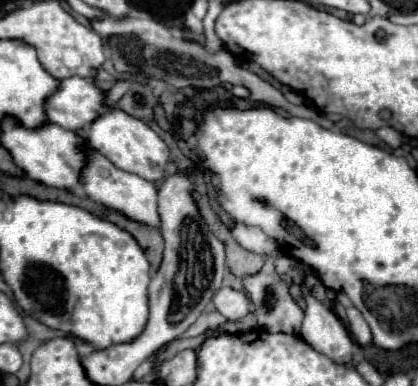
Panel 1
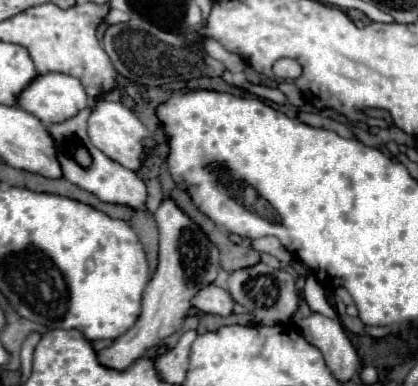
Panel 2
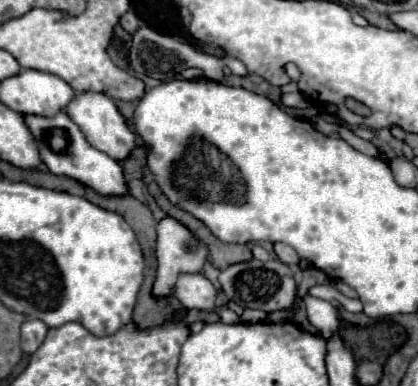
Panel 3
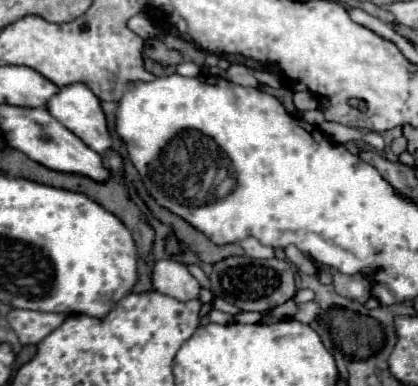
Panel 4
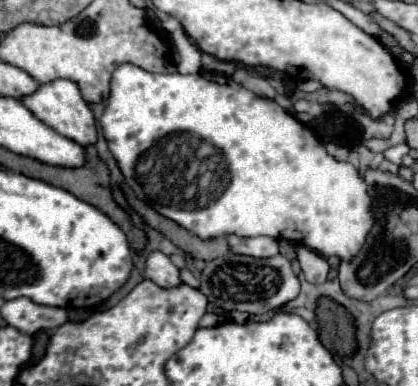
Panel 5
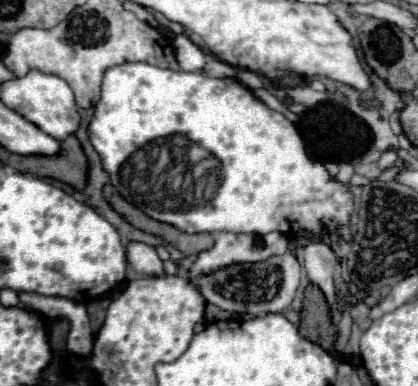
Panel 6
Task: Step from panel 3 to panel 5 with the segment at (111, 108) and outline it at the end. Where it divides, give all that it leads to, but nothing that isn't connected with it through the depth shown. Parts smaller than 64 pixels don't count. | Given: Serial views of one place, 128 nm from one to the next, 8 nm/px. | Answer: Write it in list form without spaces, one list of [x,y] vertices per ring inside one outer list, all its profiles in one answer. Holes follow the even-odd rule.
[[[52,80],[48,84],[38,86],[36,92],[22,96],[20,102],[38,118],[42,120],[48,128],[52,128],[54,132],[58,132],[64,138],[70,138],[74,142],[78,142],[80,146],[84,144],[94,144],[96,142],[96,124],[94,124],[94,116],[92,110],[88,108],[88,104],[82,100],[82,94],[78,90],[78,86],[72,80]]]

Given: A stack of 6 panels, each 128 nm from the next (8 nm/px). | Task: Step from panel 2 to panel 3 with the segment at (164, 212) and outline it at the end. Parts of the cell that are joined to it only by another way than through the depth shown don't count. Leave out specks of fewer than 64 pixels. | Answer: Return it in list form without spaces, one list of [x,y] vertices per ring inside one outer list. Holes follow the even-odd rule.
[[[166,216],[162,222],[158,222],[158,242],[156,242],[156,258],[158,258],[158,274],[154,282],[154,294],[156,296],[170,296],[172,286],[182,272],[194,272],[200,274],[202,266],[206,264],[208,250],[202,242],[198,242],[192,232],[182,226],[178,220]]]

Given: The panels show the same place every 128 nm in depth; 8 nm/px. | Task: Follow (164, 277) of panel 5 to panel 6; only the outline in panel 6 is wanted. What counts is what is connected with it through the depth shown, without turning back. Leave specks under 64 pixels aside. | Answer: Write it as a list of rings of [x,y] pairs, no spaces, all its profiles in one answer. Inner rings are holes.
[[[130,242],[126,246],[126,262],[138,274],[162,274],[162,260],[156,256],[156,250],[142,242]]]

